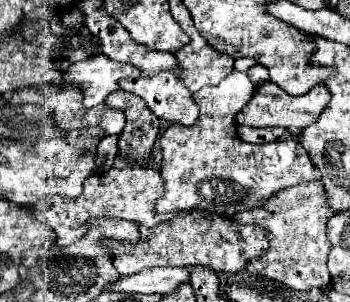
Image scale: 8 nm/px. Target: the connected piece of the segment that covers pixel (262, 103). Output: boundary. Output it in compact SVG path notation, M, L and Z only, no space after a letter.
M272 81L260 83L254 89L252 99L242 107L240 113L236 113L236 123L238 125L250 125L250 127L296 127L296 129L304 129L306 125L314 123L318 119L318 113L322 113L322 109L328 105L330 101L330 93L326 93L324 85L314 85L306 95L294 97L288 95L282 87L278 87Z

